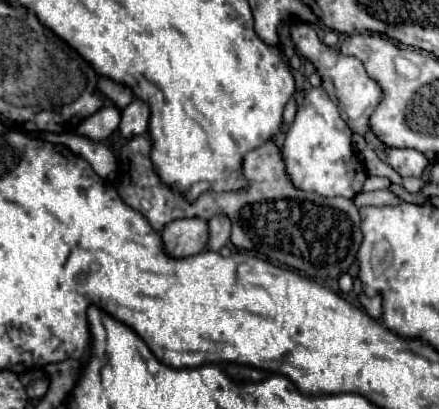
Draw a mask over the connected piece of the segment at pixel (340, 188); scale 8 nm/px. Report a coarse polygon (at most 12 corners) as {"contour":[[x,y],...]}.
{"contour":[[321,86],[305,94],[283,160],[293,186],[355,198],[367,170]]}

